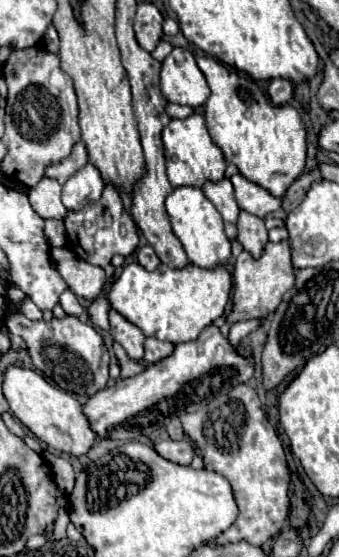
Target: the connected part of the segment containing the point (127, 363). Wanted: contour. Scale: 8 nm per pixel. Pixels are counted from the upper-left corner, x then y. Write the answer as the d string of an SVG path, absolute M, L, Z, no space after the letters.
M114 342L113 351L114 351L116 357L118 358L118 360L120 361L120 365L121 365L120 377L122 379L135 376L135 375L141 373L145 369L145 366L142 366L142 365L130 360L127 357L127 354L124 351L124 348L120 344Z

